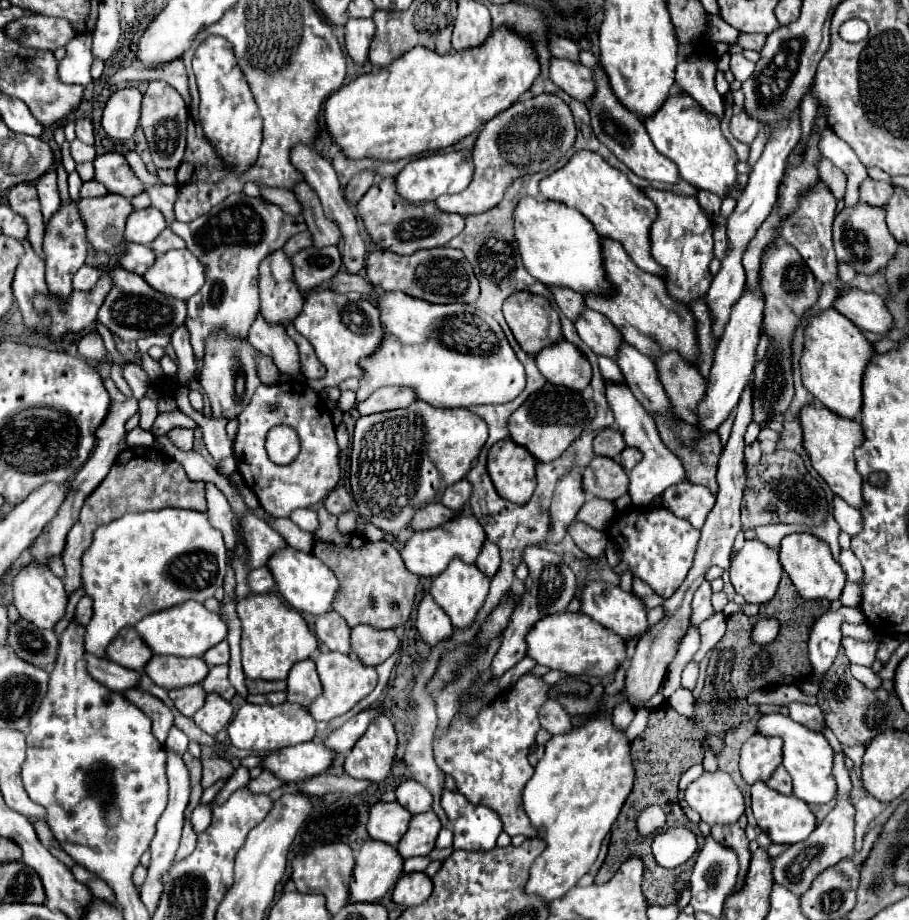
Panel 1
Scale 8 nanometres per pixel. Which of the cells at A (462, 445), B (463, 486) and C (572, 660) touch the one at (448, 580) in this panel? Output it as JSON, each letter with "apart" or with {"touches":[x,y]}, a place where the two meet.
{"A":"apart","B":"apart","C":"apart"}

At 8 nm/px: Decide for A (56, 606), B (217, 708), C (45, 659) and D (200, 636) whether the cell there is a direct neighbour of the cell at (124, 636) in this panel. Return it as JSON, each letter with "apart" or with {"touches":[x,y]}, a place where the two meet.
{"A":"apart","B":"apart","C":"apart","D":{"touches":[143,641]}}

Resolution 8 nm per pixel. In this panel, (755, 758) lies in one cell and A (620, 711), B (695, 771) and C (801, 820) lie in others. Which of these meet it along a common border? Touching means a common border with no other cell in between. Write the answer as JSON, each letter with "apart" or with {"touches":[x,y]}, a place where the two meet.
{"A":"apart","B":"apart","C":{"touches":[759,781]}}

